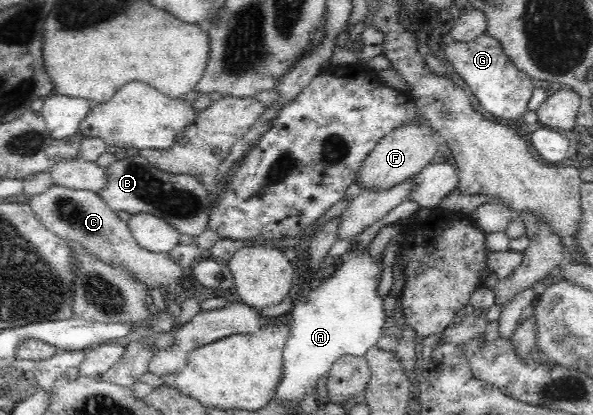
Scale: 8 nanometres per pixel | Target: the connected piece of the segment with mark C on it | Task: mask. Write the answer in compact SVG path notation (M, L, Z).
M54 184L44 193L28 197L27 202L44 228L61 239L78 242L101 262L109 266L122 266L150 289L159 286L169 294L181 294L185 290L181 265L175 263L167 253L156 253L139 246L128 224L97 193Z

